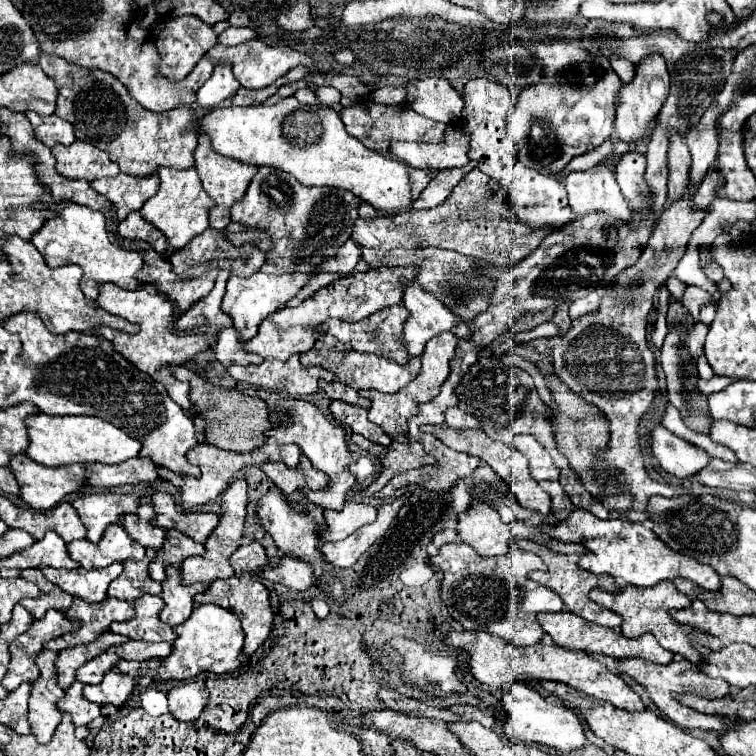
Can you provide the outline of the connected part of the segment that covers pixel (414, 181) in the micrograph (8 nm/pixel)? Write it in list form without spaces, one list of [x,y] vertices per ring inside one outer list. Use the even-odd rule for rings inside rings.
[[[409,166],[409,180],[411,180],[411,186],[413,186],[413,200],[419,198],[421,190],[425,190],[425,186],[433,180],[435,172],[437,170],[419,170],[419,168]]]

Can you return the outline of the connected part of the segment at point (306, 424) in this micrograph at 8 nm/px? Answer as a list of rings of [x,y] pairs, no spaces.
[[[281,400],[279,414],[269,414],[269,422],[271,422],[271,430],[267,430],[267,438],[273,438],[283,444],[285,442],[297,444],[303,450],[303,454],[311,460],[313,468],[319,468],[329,476],[329,484],[323,490],[317,490],[317,492],[305,490],[303,492],[305,500],[309,500],[321,508],[339,512],[345,504],[345,494],[355,484],[355,476],[347,470],[347,466],[355,462],[355,456],[345,442],[345,430],[341,426],[329,422],[323,416],[323,412],[307,400]]]

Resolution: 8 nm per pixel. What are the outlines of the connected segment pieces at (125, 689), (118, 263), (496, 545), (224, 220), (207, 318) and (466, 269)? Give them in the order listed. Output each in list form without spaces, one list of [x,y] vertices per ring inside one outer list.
[[[109,670],[101,684],[83,686],[83,694],[87,700],[95,704],[113,704],[119,708],[129,698],[133,686],[135,686],[135,680],[131,676],[125,676],[117,670]]]
[[[61,202],[57,204],[45,205],[35,203],[36,209],[50,209],[55,212],[55,216],[51,220],[45,222],[45,228],[41,226],[41,230],[37,230],[37,234],[33,234],[31,244],[43,254],[45,262],[51,268],[59,268],[65,264],[77,264],[83,268],[83,278],[81,278],[81,290],[85,294],[85,298],[95,300],[99,286],[105,282],[113,282],[125,290],[137,290],[143,284],[139,284],[133,276],[135,272],[141,270],[143,266],[143,258],[139,252],[129,252],[123,250],[115,244],[109,242],[107,238],[107,230],[105,230],[105,216],[97,210],[73,204],[73,202]]]
[[[471,504],[461,512],[457,516],[457,534],[483,558],[509,552],[509,540],[513,538],[511,528],[487,504]]]
[[[199,136],[199,144],[195,148],[195,170],[203,182],[203,190],[209,194],[209,198],[215,202],[215,206],[209,210],[209,226],[211,228],[225,228],[231,218],[229,218],[229,210],[235,202],[239,202],[243,196],[245,196],[245,190],[251,182],[251,178],[257,174],[257,166],[253,164],[243,164],[239,160],[231,160],[231,158],[225,158],[221,154],[217,154],[213,148],[211,148],[211,142],[207,136]]]
[[[221,270],[215,282],[215,288],[205,296],[203,300],[197,302],[191,310],[187,310],[183,316],[175,320],[177,330],[191,330],[195,326],[211,326],[213,330],[223,330],[225,326],[231,326],[231,318],[221,312],[221,300],[225,294],[225,282],[229,278],[229,270]]]
[[[359,246],[363,252],[363,258],[369,266],[379,268],[379,266],[409,266],[409,264],[419,264],[421,274],[419,274],[419,284],[423,284],[425,290],[435,294],[453,314],[457,314],[463,322],[475,320],[481,312],[485,312],[491,306],[495,282],[489,282],[489,278],[473,278],[477,274],[477,266],[473,264],[473,258],[467,258],[463,254],[457,254],[453,250],[441,250],[441,248],[417,248],[417,250],[405,250],[405,248],[395,248],[391,252],[383,250],[373,250]]]

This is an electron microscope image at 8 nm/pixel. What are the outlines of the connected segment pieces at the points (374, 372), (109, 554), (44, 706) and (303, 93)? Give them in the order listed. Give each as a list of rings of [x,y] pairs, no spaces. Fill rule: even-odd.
[[[325,336],[319,340],[319,346],[323,348],[321,352],[315,352],[315,346],[313,350],[309,350],[307,354],[299,356],[299,362],[301,366],[321,366],[321,368],[327,368],[335,374],[335,378],[347,386],[353,386],[355,390],[379,390],[379,392],[385,392],[385,394],[395,394],[397,390],[401,390],[405,384],[409,384],[417,374],[419,374],[419,368],[421,368],[421,358],[409,358],[409,364],[405,366],[399,366],[391,360],[385,360],[385,358],[377,358],[375,354],[355,354],[355,352],[337,352],[333,348],[335,340],[331,336]]]
[[[119,524],[107,526],[105,534],[101,536],[101,542],[93,544],[89,540],[73,540],[67,544],[67,550],[69,556],[85,570],[105,568],[113,562],[141,560],[145,556],[145,548],[131,540]]]
[[[41,650],[41,654],[37,654],[35,658],[41,674],[31,688],[27,718],[31,724],[31,734],[41,744],[51,740],[57,724],[61,722],[61,712],[57,710],[55,702],[65,692],[57,686],[55,680],[55,660],[57,660],[57,652],[53,650]]]
[[[305,88],[305,89],[299,89],[294,96],[297,98],[297,100],[299,100],[299,102],[301,102],[302,104],[307,104],[307,105],[317,105],[317,106],[322,106],[325,107],[325,105],[323,105],[315,96],[315,94]]]

